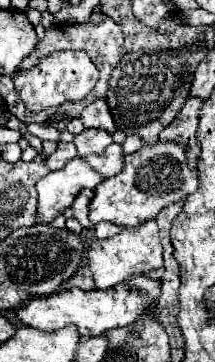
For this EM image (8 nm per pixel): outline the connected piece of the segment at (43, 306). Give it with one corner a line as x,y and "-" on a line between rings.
142,276
132,278
130,282
116,284
108,290
58,290
50,296
40,296
28,302
24,308
18,310
18,320
24,326
32,326
38,330
58,330
64,326
74,324
80,336
102,336
108,330
124,328
134,322
150,304
154,304
160,296
160,282
148,280

